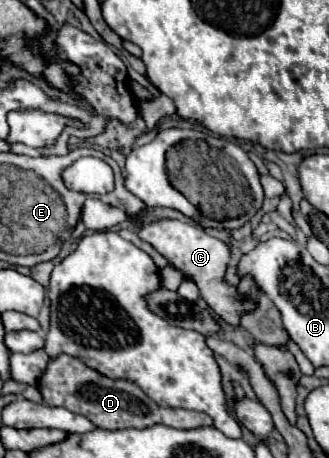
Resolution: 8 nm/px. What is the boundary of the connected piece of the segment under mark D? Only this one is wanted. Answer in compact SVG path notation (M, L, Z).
M66 353L58 355L56 359L50 359L38 387L44 397L44 403L54 405L54 407L64 407L68 411L84 415L100 429L112 429L112 431L128 429L128 427L142 429L154 423L164 423L176 429L194 429L194 427L212 425L212 419L206 413L160 407L152 399L148 399L146 393L138 385L124 381L124 379L108 379L102 373L86 367L80 359L66 355Z

